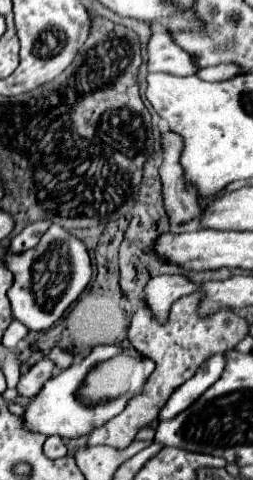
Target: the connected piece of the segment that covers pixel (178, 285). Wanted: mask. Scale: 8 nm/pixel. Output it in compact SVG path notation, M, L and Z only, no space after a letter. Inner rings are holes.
M155 276L145 286L143 302L151 310L153 318L163 324L169 318L173 302L199 290L199 284L189 282L185 276Z

